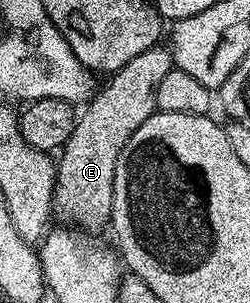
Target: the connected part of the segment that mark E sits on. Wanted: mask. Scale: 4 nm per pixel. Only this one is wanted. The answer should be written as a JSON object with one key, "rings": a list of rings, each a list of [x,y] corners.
{"rings":[[[164,45],[139,52],[135,60],[127,60],[112,75],[105,87],[98,89],[78,117],[71,136],[59,151],[57,179],[53,189],[56,217],[85,232],[101,230],[110,225],[115,196],[115,168],[127,140],[157,110],[157,82],[174,70],[173,55]]]}

